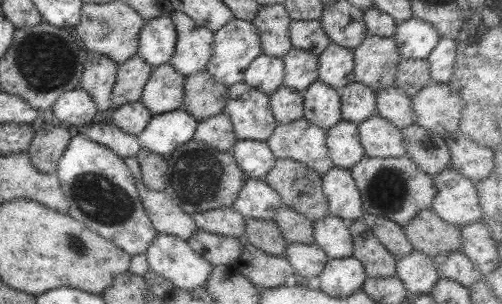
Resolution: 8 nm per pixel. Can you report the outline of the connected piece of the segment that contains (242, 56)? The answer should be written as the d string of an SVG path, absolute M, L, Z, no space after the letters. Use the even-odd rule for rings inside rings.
M235 18L213 32L211 47L213 53L205 71L217 83L227 87L242 82L251 61L262 53L252 22Z

